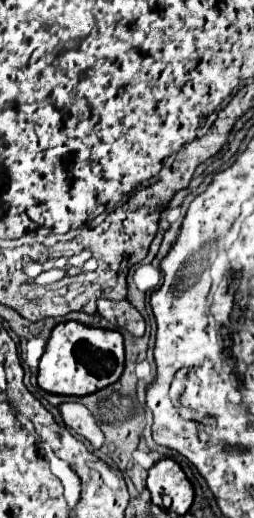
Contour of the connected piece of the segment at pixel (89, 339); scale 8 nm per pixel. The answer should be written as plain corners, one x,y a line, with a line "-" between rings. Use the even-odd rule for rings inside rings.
64,321
52,329
40,359
38,385
48,393
86,395
114,383
124,369
122,335
116,329
90,327
78,321

